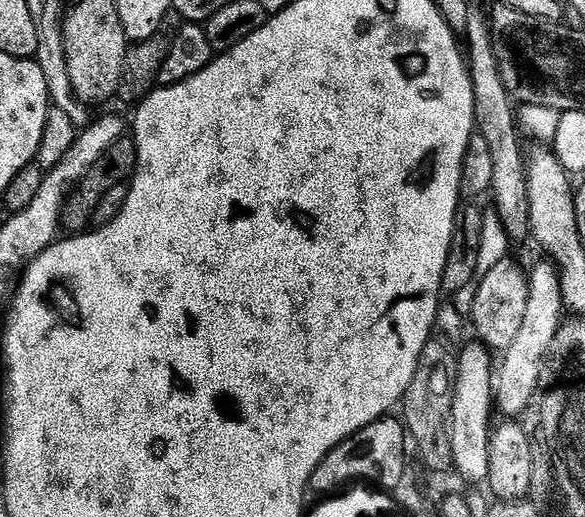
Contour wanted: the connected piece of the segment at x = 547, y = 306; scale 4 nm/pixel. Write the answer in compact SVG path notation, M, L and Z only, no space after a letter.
M544 259L533 270L529 269L527 309L524 312L521 333L515 335L511 345L503 351L505 357L496 362L491 387L496 408L505 413L524 414L525 408L538 392L538 381L543 375L543 362L547 356L550 342L557 334L557 328L563 320L563 302L561 300L561 274L552 260Z

